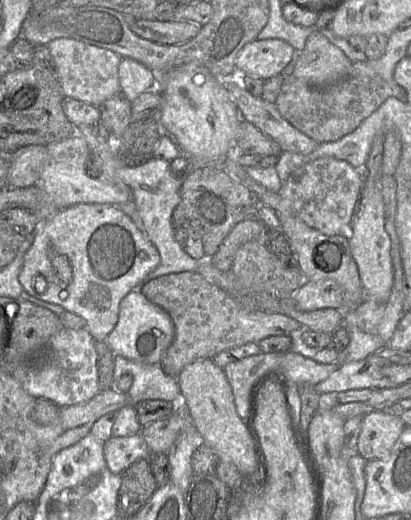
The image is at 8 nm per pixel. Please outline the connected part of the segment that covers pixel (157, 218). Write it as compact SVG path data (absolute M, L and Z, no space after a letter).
M151 156L145 162L134 167L120 165L118 167L118 177L130 188L131 196L141 218L141 229L160 254L159 265L131 291L141 292L142 287L147 282L162 275L196 272L201 262L210 256L205 254L199 260L192 258L174 237L172 213L181 202L180 188L183 181L172 175L170 162Z

